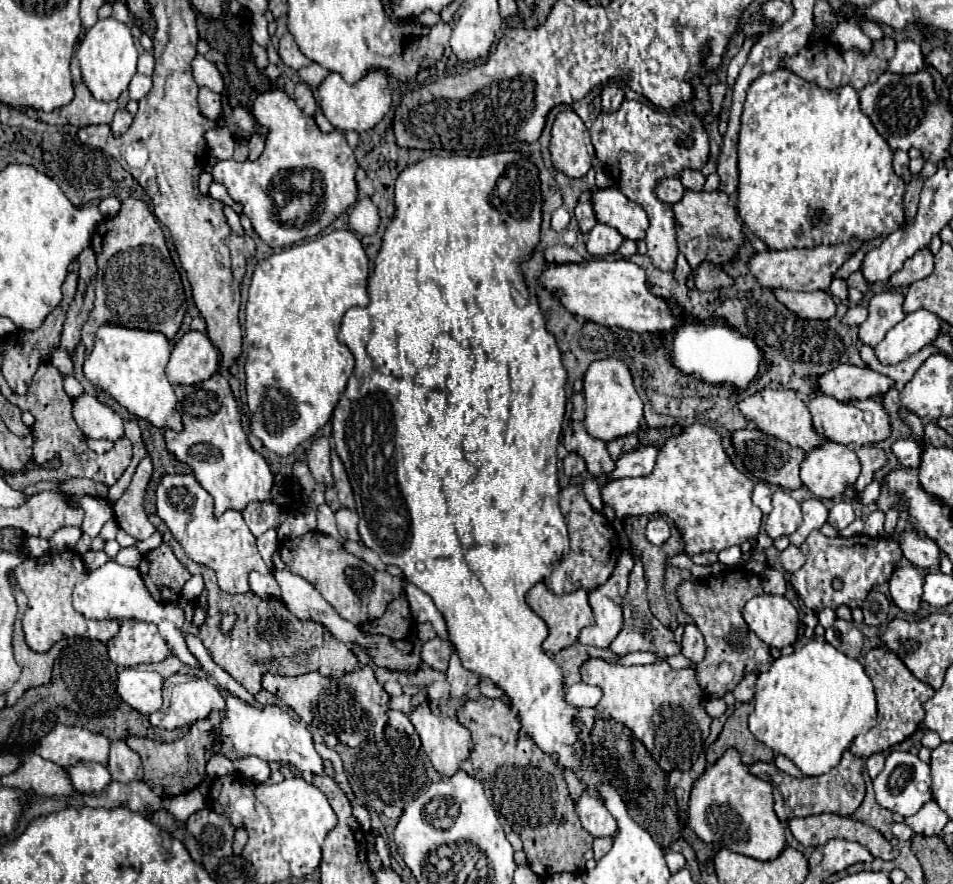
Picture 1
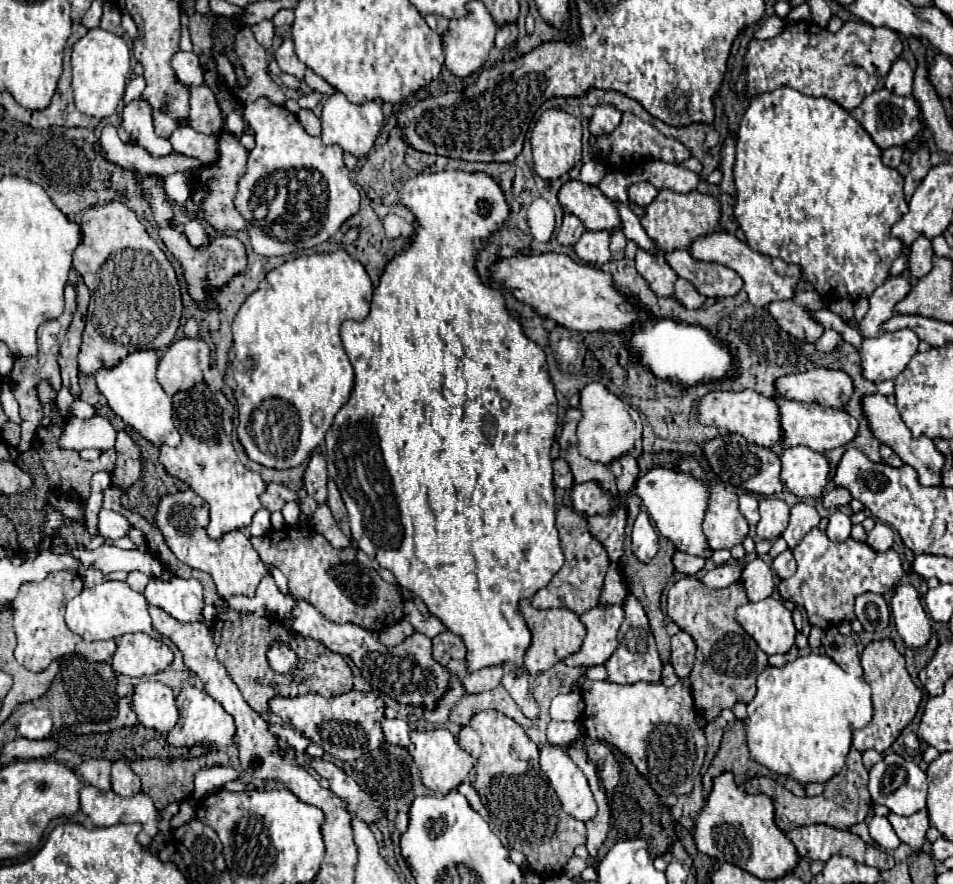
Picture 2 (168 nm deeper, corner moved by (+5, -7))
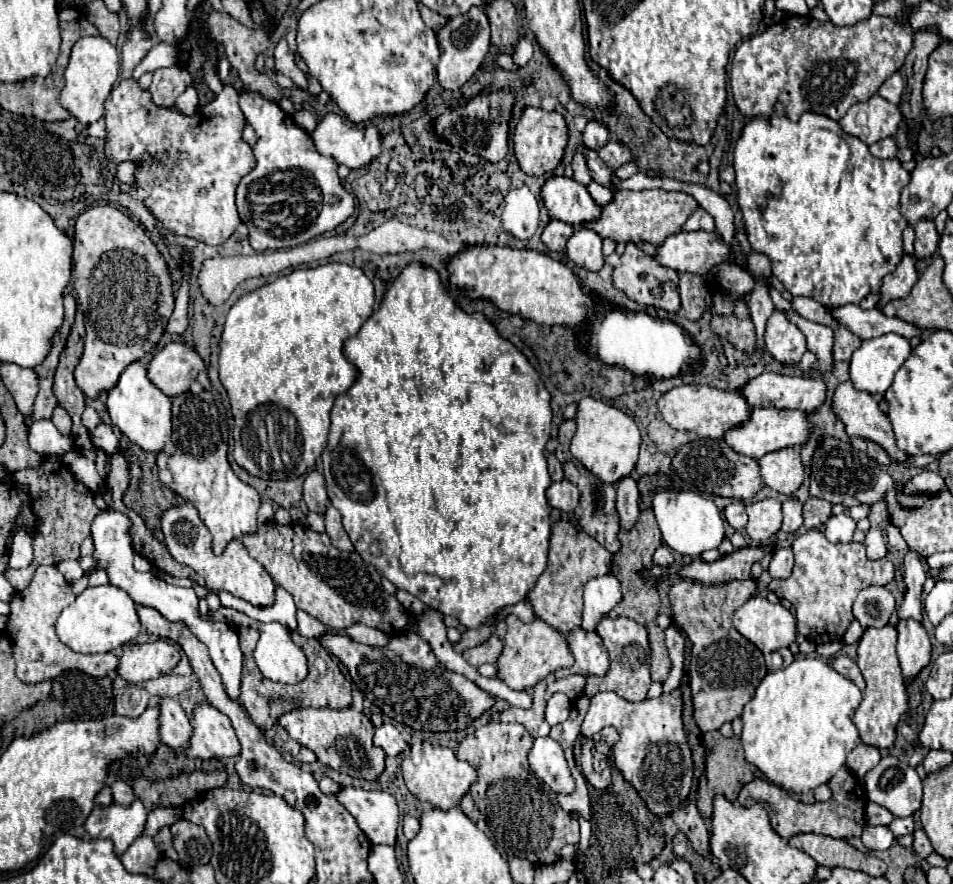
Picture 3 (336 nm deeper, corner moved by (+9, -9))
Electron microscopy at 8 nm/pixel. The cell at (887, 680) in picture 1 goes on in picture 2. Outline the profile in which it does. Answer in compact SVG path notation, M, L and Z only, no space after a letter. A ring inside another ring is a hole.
M890 639L872 641L864 647L862 669L864 669L864 679L872 687L874 717L864 729L854 731L854 741L852 743L858 751L876 749L876 751L884 753L896 741L900 731L914 719L914 715L918 711L918 705L920 705L920 699L922 699L922 693L914 685L914 681L910 679L910 675L906 671L906 665L904 665L904 657L894 647L894 641L890 641Z

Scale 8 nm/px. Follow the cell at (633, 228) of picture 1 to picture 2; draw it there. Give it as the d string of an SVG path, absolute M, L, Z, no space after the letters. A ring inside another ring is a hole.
M568 181L558 191L558 201L566 213L576 215L590 231L620 229L620 217L612 201L594 185Z

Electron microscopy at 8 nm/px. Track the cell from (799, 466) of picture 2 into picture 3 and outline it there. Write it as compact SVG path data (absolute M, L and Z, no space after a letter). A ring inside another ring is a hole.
M792 447L764 455L760 459L760 469L762 481L782 495L794 495L804 481L804 463L800 451Z

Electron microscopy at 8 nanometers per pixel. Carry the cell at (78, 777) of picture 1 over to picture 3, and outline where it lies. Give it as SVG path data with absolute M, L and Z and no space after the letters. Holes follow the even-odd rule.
M140 799L124 807L112 803L108 807L94 805L84 827L92 839L112 839L114 853L122 855L142 833L146 825L146 809Z

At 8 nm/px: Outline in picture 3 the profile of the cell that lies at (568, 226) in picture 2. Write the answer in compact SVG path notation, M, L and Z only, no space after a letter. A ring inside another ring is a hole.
M552 219L542 233L542 241L550 251L564 251L572 233L574 233L574 227L570 223Z

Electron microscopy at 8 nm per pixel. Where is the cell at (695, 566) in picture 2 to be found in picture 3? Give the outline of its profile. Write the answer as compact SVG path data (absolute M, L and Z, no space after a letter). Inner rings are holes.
M662 545L660 549L656 549L654 553L654 563L660 567L672 567L674 565L674 553L670 551L670 547Z

